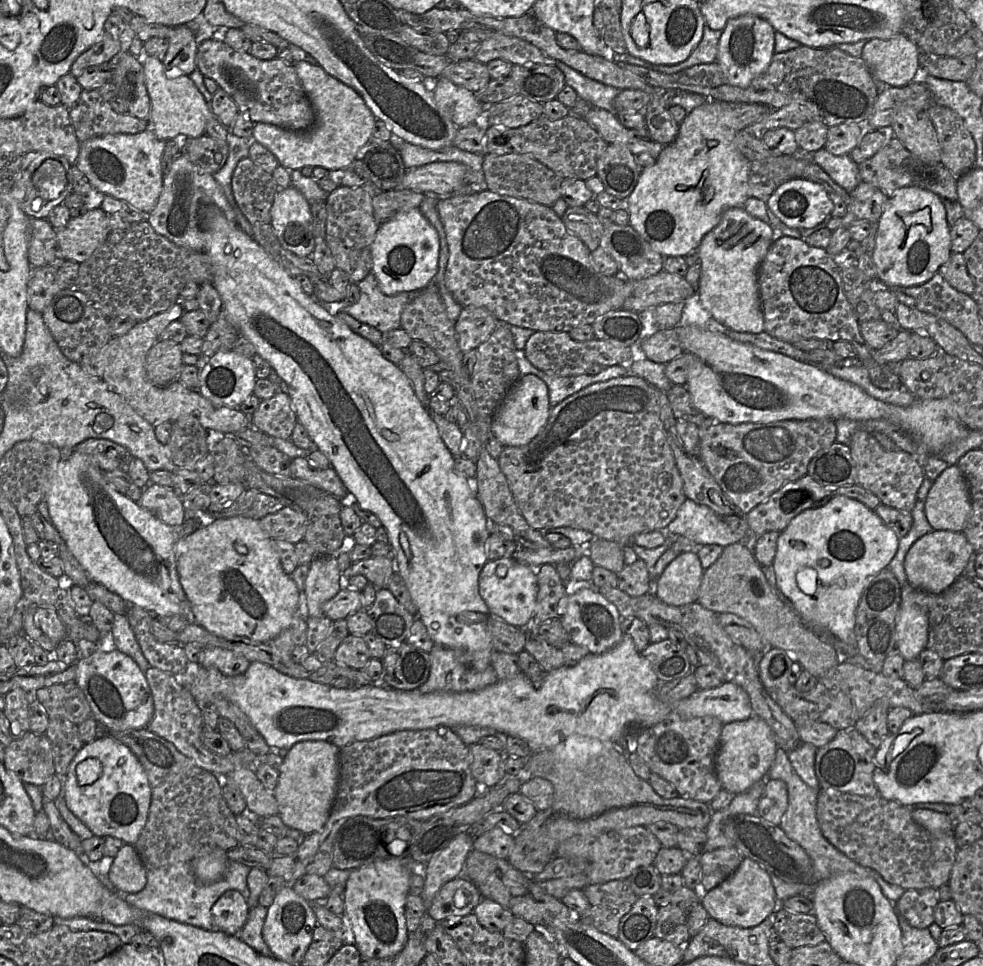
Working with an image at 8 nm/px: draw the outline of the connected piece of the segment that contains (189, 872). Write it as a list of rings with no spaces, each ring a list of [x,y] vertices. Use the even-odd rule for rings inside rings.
[[[229,861],[227,871],[221,880],[205,884],[195,876],[191,862],[176,863],[148,870],[147,882],[142,891],[121,894],[121,896],[133,907],[208,931],[221,932],[213,923],[211,908],[227,890],[239,891],[248,904],[250,892],[247,885],[247,876],[249,870],[250,868],[245,864]]]

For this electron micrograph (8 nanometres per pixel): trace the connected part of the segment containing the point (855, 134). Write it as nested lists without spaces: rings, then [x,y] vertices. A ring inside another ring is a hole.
[[[843,123],[828,128],[827,140],[824,146],[828,152],[834,155],[849,155],[851,150],[859,143],[866,130],[875,130],[868,128],[868,124]]]

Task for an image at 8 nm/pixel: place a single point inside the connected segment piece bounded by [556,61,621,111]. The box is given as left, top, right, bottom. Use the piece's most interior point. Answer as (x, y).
(599, 95)

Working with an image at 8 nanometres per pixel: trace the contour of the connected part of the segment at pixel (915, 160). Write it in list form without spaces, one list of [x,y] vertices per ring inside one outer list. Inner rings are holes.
[[[889,130],[887,144],[869,159],[858,164],[859,174],[863,181],[879,188],[890,197],[897,189],[907,186],[916,186],[936,194],[942,201],[946,210],[946,219],[950,227],[965,216],[965,209],[958,200],[957,178],[941,162],[927,163],[909,152],[903,144],[892,136]]]

